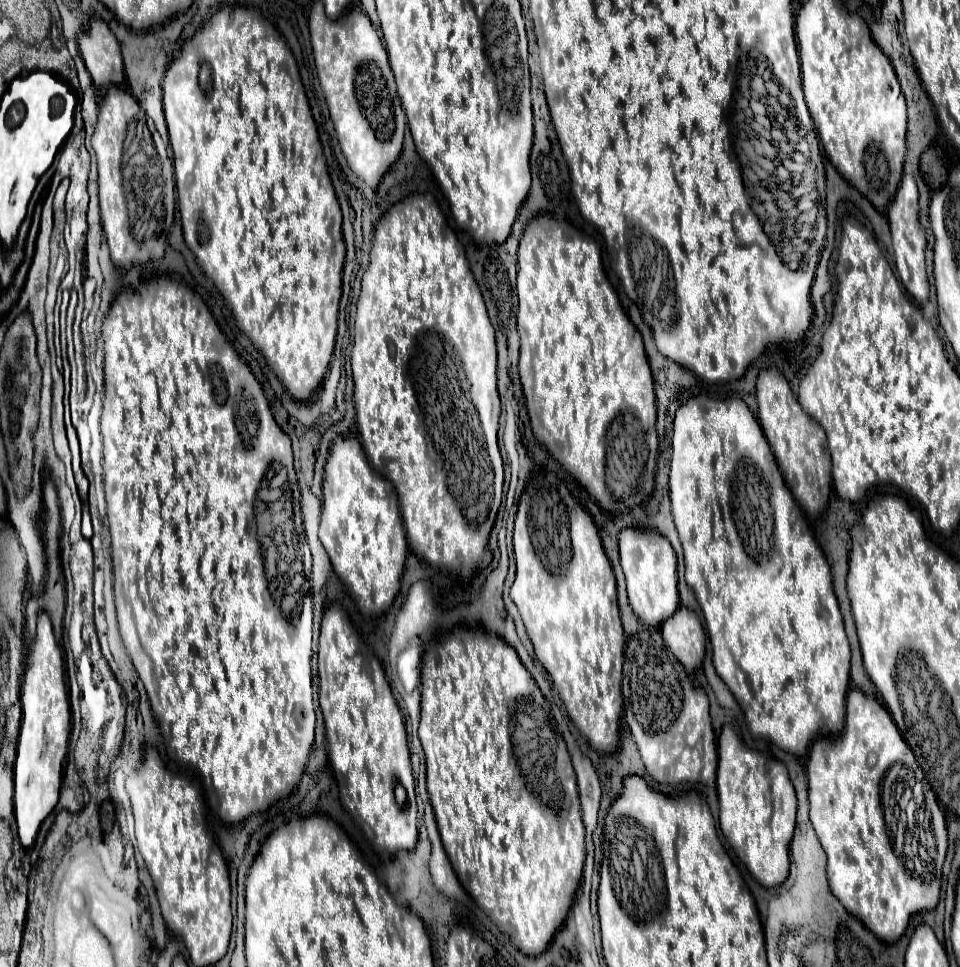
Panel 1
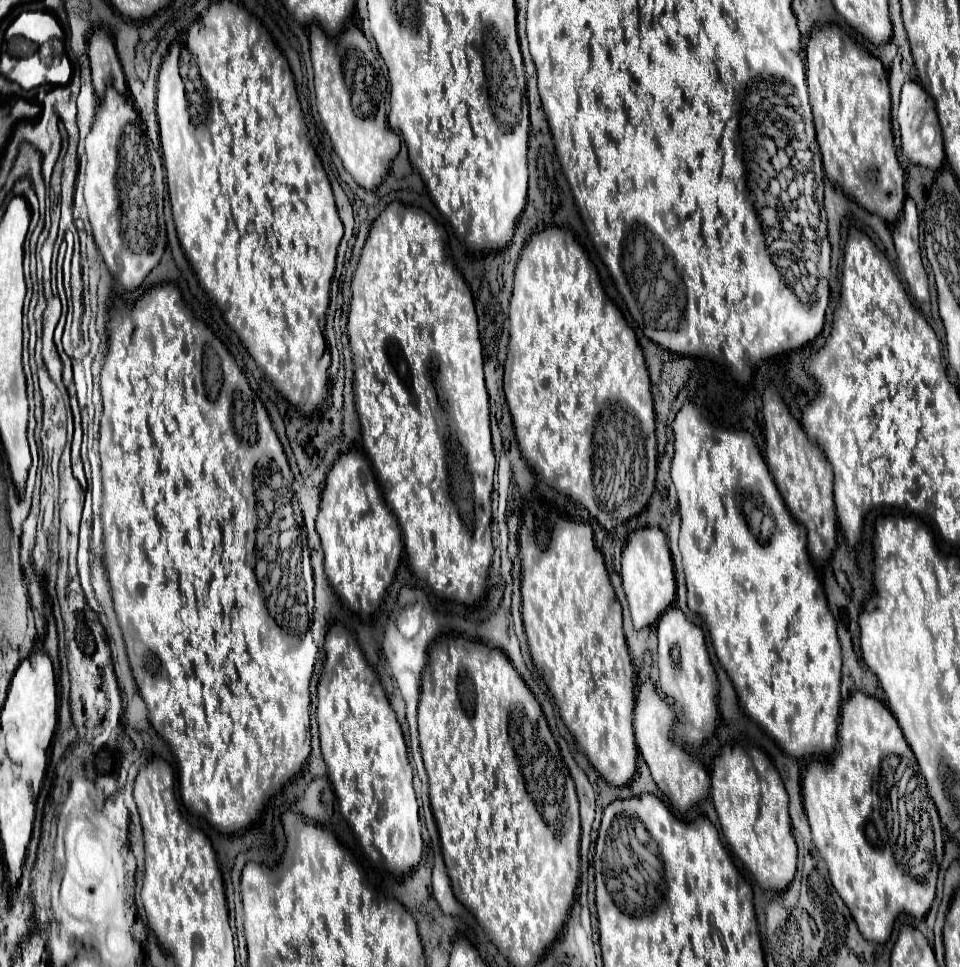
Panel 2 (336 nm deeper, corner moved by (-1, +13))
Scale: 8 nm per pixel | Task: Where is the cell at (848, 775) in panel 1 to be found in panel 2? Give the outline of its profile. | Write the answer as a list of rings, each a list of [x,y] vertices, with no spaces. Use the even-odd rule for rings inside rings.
[[[856,691],[844,703],[838,731],[838,749],[826,761],[814,761],[804,771],[802,797],[814,845],[824,857],[830,881],[850,909],[864,939],[884,943],[890,937],[894,919],[900,913],[908,913],[916,919],[922,919],[928,913],[936,895],[936,877],[942,863],[944,833],[936,805],[928,795],[926,781],[918,769],[912,749],[888,707],[884,707],[876,697],[860,691]]]

